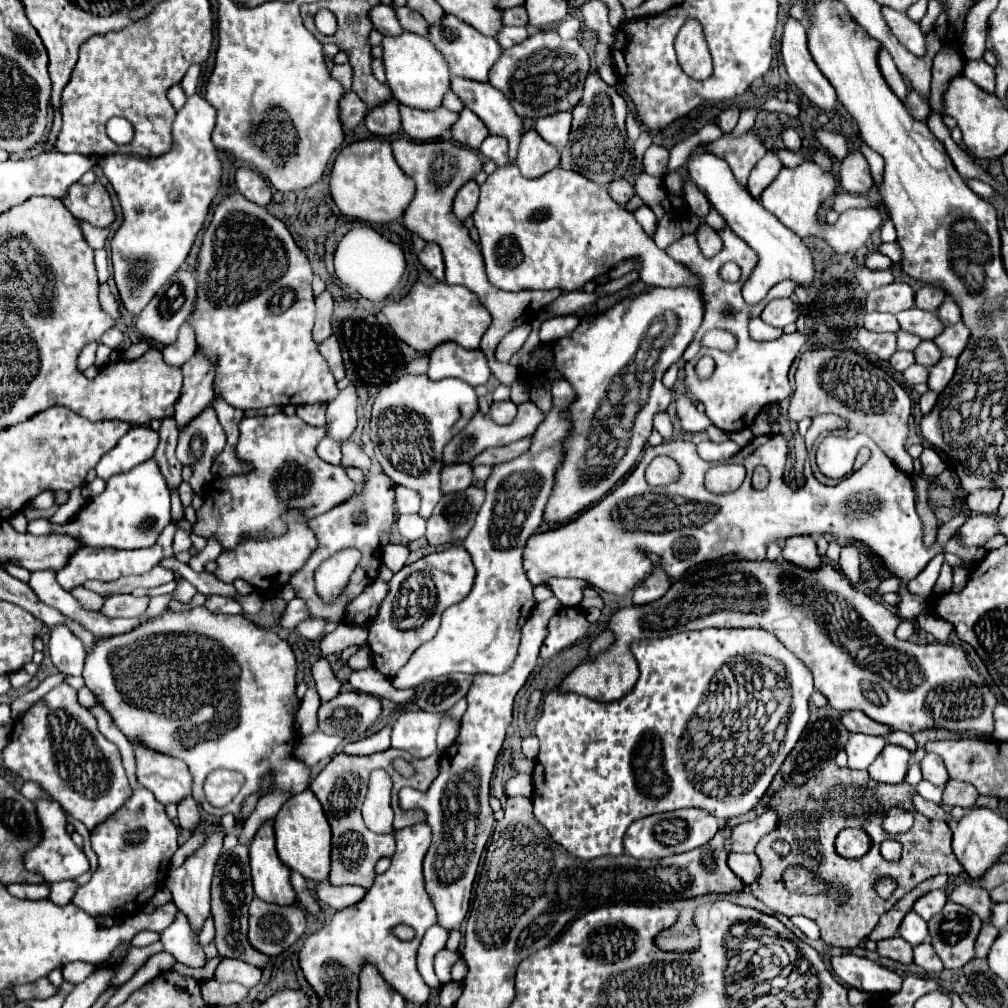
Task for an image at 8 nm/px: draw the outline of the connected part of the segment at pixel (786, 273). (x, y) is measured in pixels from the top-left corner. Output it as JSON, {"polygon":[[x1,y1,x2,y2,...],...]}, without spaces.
{"polygon":[[701,144,691,150,685,168,687,168,693,184,707,196,709,204,725,218,727,226,759,254,759,264,753,270,751,278,743,286,743,296,745,296,747,304,757,304,761,298,765,298,767,290,773,284,777,284,785,278,789,278,795,284,801,284,805,288,811,286,811,282,815,278,815,266,813,266,813,256,811,256,809,248,805,246,805,242,795,232,791,232,787,226,783,226,777,216,773,216,769,210,765,210,761,206,761,202,755,200,749,194,749,190,735,180,729,164,723,158,707,152]]}

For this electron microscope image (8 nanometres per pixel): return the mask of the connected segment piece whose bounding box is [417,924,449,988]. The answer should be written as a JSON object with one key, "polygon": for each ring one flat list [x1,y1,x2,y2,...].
{"polygon":[[435,924,425,932,425,936,421,940,421,946,417,952,417,968,429,988,439,988,439,980,433,972,433,958,445,946,447,938,449,938,449,932,443,926]]}

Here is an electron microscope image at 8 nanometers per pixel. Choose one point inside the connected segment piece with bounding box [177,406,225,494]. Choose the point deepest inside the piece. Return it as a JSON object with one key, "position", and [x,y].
{"position":[202,439]}

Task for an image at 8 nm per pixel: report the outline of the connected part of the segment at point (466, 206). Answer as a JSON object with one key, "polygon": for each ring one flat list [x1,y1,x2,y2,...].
{"polygon":[[469,180,467,184,461,186,461,190,457,192,455,200,453,200,453,214,459,220,465,220,467,216,471,216,475,212,479,200,479,186,475,180]]}

